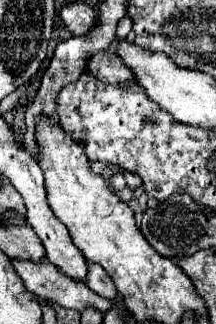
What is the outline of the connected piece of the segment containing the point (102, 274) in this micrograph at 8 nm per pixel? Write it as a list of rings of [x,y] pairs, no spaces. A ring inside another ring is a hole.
[[[90,264],[88,266],[88,274],[86,274],[86,284],[102,298],[108,298],[108,300],[114,300],[114,296],[118,294],[116,292],[116,286],[112,282],[112,278],[106,274],[106,270],[98,264]]]

